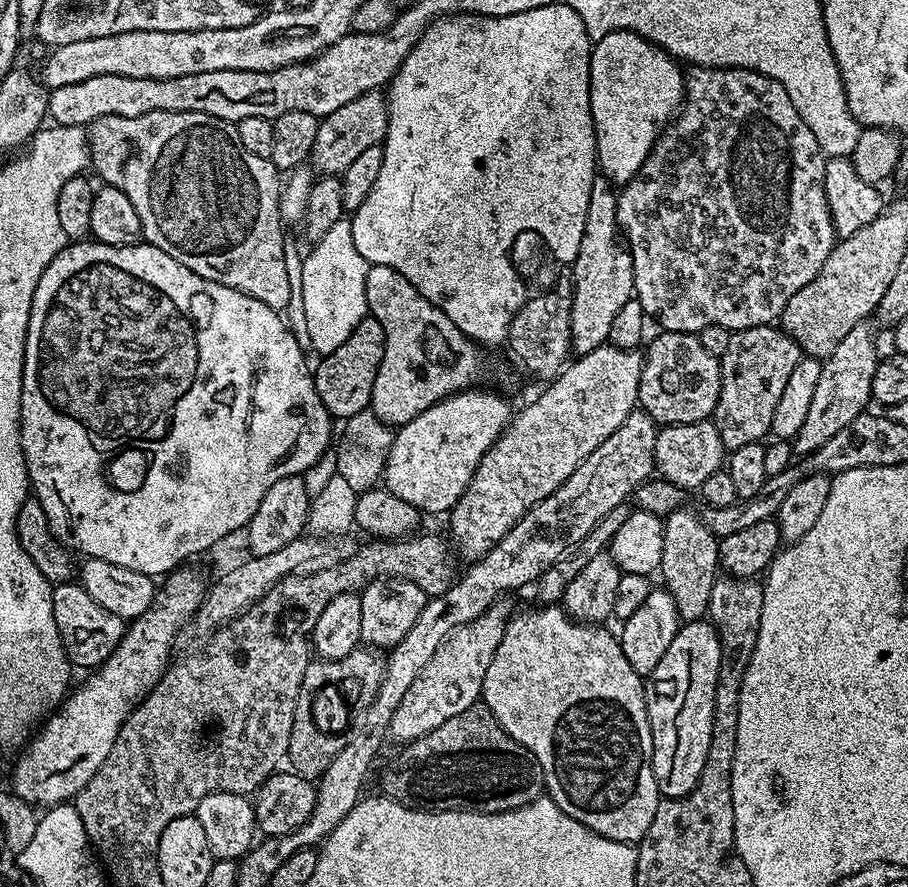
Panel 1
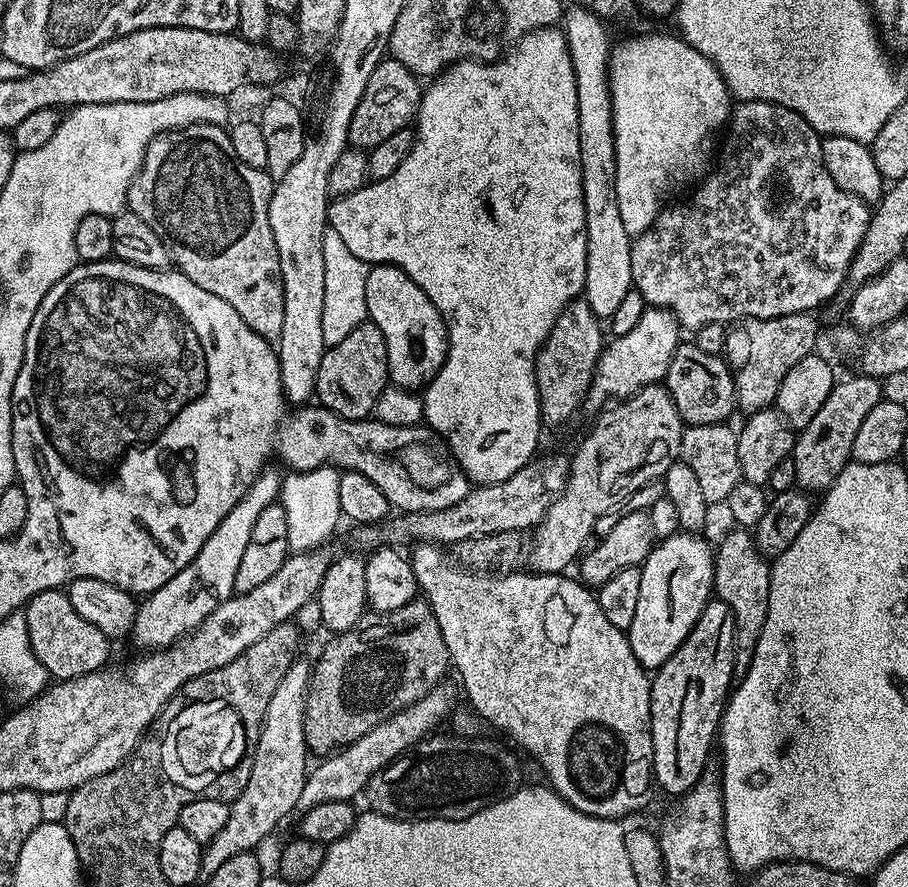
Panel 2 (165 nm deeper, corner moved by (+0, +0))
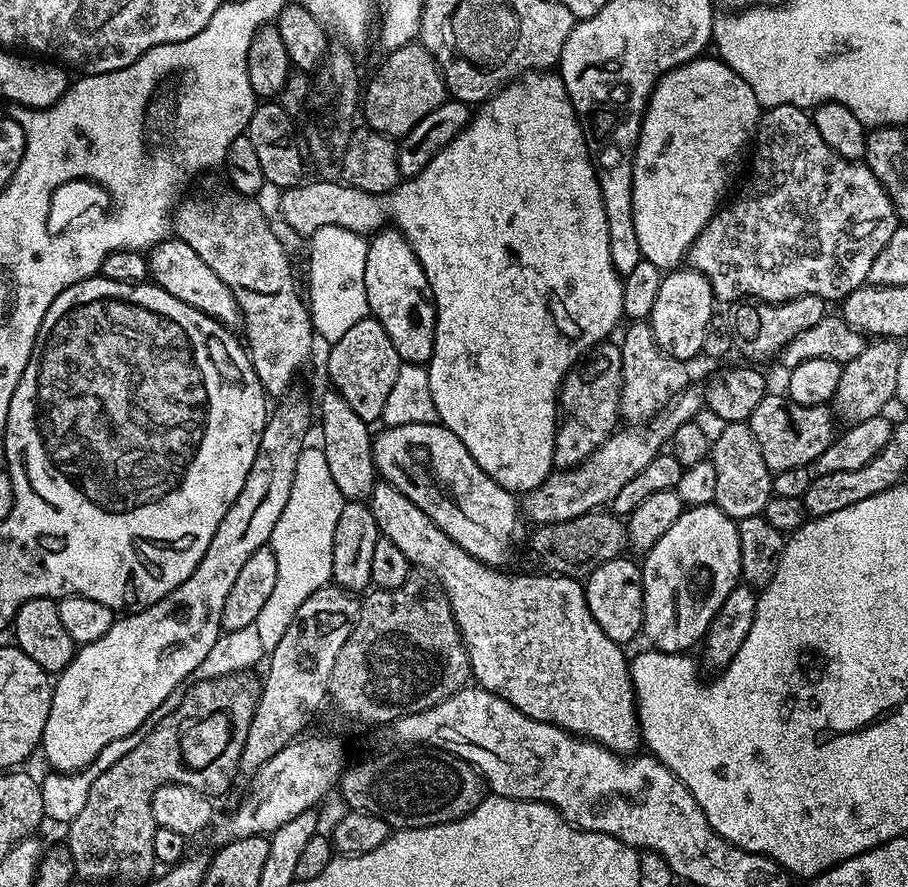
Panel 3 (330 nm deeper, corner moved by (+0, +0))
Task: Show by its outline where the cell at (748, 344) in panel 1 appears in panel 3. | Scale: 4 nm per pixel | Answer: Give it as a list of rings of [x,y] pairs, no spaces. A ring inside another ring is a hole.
[[[799,296],[781,304],[744,302],[739,305],[736,316],[731,317],[732,342],[735,351],[745,356],[745,361],[760,362],[767,356],[775,357],[784,345],[790,343],[802,330],[814,326],[826,314],[826,301],[817,296]]]

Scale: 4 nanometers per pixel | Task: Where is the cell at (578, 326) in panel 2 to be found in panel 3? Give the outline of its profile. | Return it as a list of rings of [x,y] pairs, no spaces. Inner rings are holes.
[[[601,342],[576,367],[569,368],[560,383],[556,441],[552,447],[551,463],[557,469],[578,466],[600,444],[617,431],[620,415],[620,382],[622,362],[615,343]]]

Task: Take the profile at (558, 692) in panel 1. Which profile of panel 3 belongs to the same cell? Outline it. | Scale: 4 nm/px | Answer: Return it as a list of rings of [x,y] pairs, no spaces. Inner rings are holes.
[[[377,482],[372,495],[368,497],[366,503],[368,509],[374,514],[374,522],[378,522],[378,530],[382,533],[383,539],[394,542],[394,546],[398,546],[398,550],[402,550],[402,554],[406,554],[408,561],[417,569],[427,573],[431,579],[440,585],[440,589],[446,594],[446,598],[450,602],[452,617],[458,626],[460,637],[468,655],[468,661],[472,667],[471,679],[479,687],[484,688],[490,694],[498,694],[498,698],[510,702],[510,706],[522,710],[522,714],[526,714],[538,722],[547,722],[548,724],[558,726],[562,730],[571,732],[574,736],[582,736],[585,740],[592,740],[594,743],[600,744],[612,752],[632,754],[641,747],[640,724],[636,721],[636,695],[632,689],[629,657],[627,655],[624,657],[625,649],[621,645],[615,644],[610,638],[606,638],[606,634],[602,634],[602,626],[598,626],[598,622],[594,622],[594,614],[590,614],[588,603],[586,602],[584,584],[579,579],[570,576],[553,576],[551,574],[507,576],[504,570],[501,570],[499,567],[483,564],[483,562],[470,554],[466,554],[466,550],[462,550],[462,546],[458,546],[458,542],[454,542],[448,537],[425,512],[418,510],[418,506],[414,506],[414,502],[410,502],[410,498],[406,498],[406,494],[402,494],[389,484]]]

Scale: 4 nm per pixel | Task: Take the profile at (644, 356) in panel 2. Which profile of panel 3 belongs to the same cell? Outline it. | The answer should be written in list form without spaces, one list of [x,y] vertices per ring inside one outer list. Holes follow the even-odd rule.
[[[680,266],[667,274],[661,275],[660,285],[658,286],[658,299],[654,301],[654,310],[648,315],[648,323],[652,325],[654,338],[658,346],[666,350],[674,358],[685,362],[692,362],[695,356],[699,357],[702,353],[702,337],[706,334],[706,322],[714,315],[714,297],[712,287],[700,272],[696,272],[691,266]]]

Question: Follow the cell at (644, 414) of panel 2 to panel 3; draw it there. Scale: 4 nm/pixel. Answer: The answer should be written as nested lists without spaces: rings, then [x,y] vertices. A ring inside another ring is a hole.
[[[633,320],[627,325],[624,341],[619,341],[622,362],[620,382],[620,415],[628,424],[642,424],[659,408],[665,408],[677,392],[689,387],[689,365],[666,354],[654,338],[652,325],[647,320]]]

